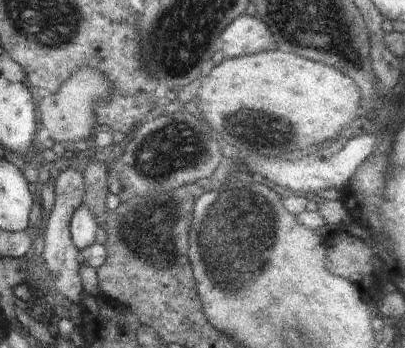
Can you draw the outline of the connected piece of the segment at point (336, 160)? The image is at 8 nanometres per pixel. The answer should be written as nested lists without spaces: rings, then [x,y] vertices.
[[[362,132],[344,142],[344,149],[333,153],[328,147],[322,149],[318,153],[310,153],[306,157],[298,157],[298,159],[282,159],[282,157],[258,157],[258,155],[250,155],[246,157],[246,165],[260,173],[262,177],[266,177],[268,181],[276,183],[278,187],[284,187],[286,191],[283,193],[292,195],[313,194],[318,199],[318,193],[333,187],[341,191],[345,191],[349,179],[356,173],[357,168],[365,159],[376,149],[376,137],[374,135],[365,135]]]

